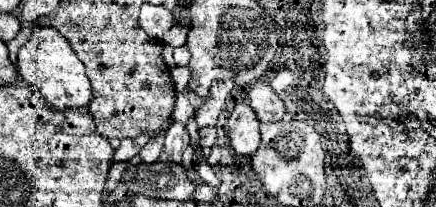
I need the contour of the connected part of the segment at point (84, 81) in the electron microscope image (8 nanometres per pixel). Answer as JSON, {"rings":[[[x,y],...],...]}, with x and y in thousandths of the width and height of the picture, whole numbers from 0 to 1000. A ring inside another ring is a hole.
{"rings":[[[92,130],[69,169],[69,188],[41,246],[41,353],[69,411],[87,420],[119,517],[197,517],[211,478],[193,304],[174,275],[151,179],[128,140]]]}

